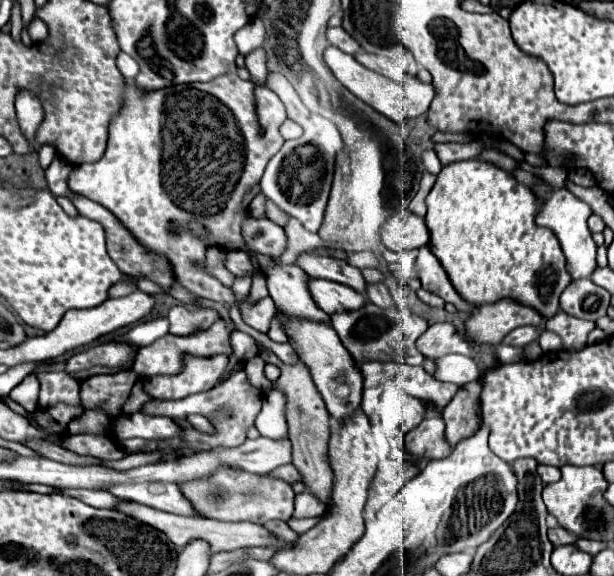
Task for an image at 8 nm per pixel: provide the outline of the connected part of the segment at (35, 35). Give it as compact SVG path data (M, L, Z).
M34 18L34 20L30 22L30 26L28 26L28 34L30 34L32 42L40 44L40 40L46 40L46 38L48 38L48 26L42 24L40 18Z

